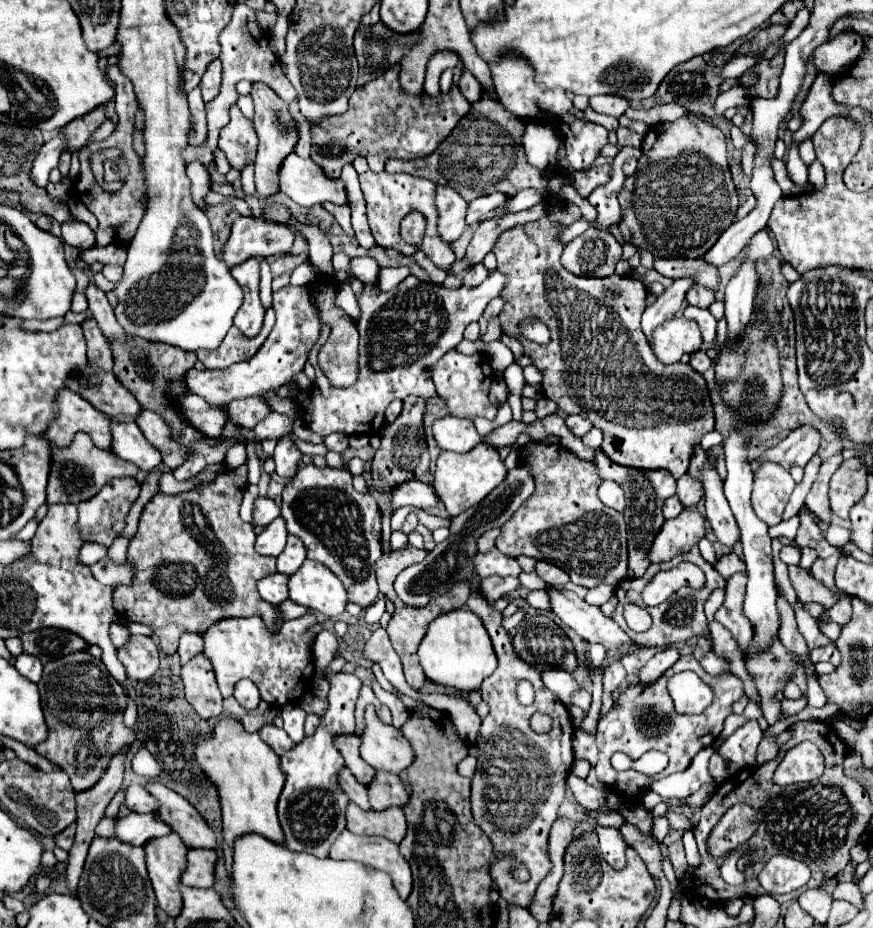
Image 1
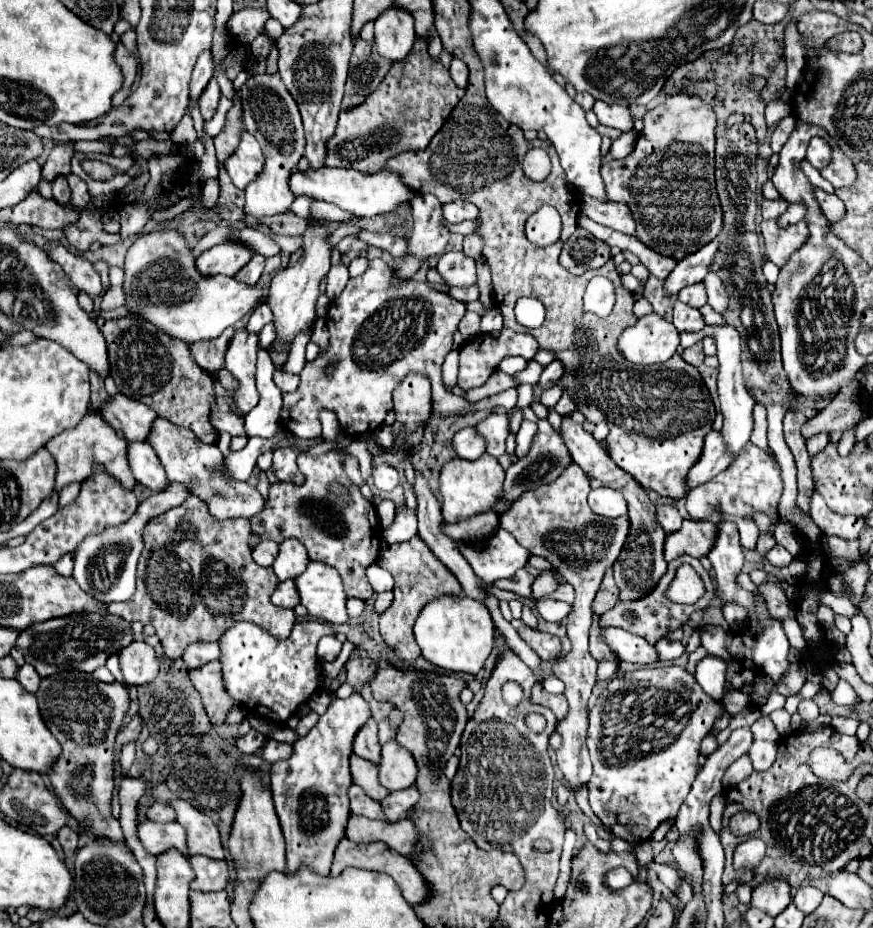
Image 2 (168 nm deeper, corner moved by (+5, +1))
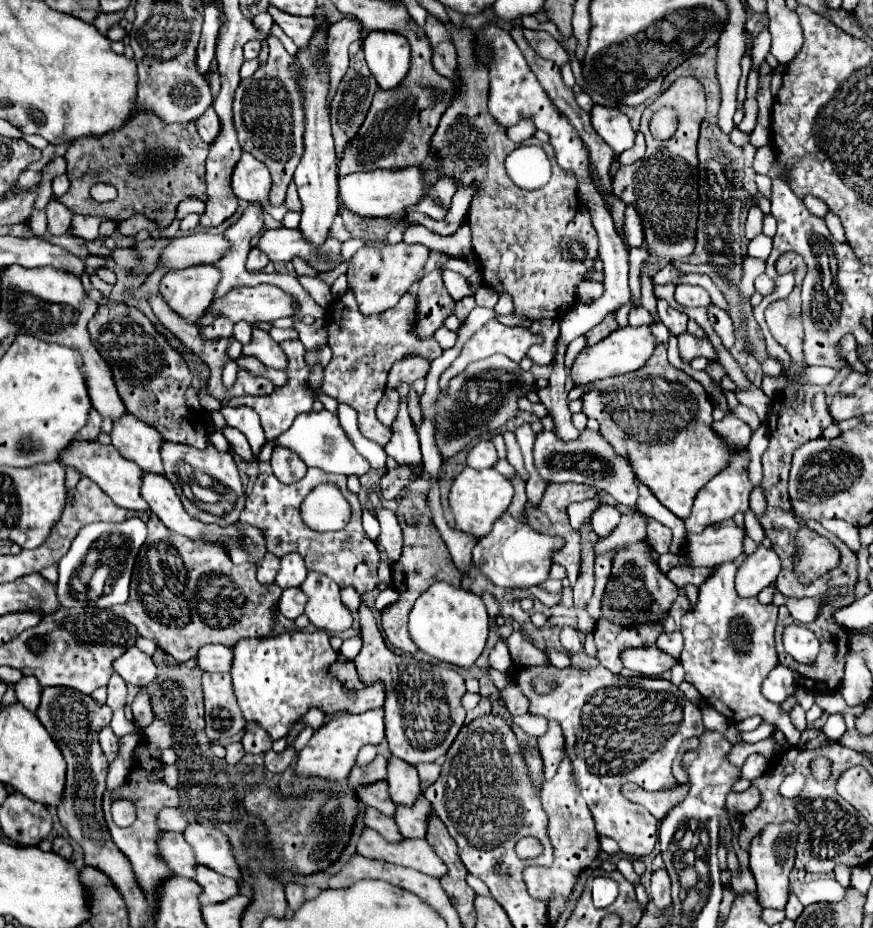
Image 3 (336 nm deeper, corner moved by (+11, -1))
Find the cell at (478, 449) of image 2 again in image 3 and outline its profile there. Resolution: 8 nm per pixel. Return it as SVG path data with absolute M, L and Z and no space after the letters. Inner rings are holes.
M482 440L478 442L470 452L468 452L468 458L466 458L466 466L470 468L476 468L476 470L482 470L482 468L492 468L494 462L496 462L496 448L490 440Z

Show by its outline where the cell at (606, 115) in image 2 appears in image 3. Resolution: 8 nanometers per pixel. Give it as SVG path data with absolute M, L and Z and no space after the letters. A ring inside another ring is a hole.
M594 104L590 116L592 116L594 130L606 140L606 144L616 154L634 146L634 130L624 112L620 112L618 108Z

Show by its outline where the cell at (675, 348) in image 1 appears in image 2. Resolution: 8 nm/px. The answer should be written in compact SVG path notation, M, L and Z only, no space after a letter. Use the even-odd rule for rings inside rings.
M650 312L620 334L616 348L624 360L646 366L672 358L678 344L678 330L656 312Z

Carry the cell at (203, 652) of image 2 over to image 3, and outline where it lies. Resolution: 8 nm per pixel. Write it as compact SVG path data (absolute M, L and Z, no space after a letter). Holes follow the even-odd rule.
M208 644L196 654L196 664L206 672L230 672L232 650L220 644Z

